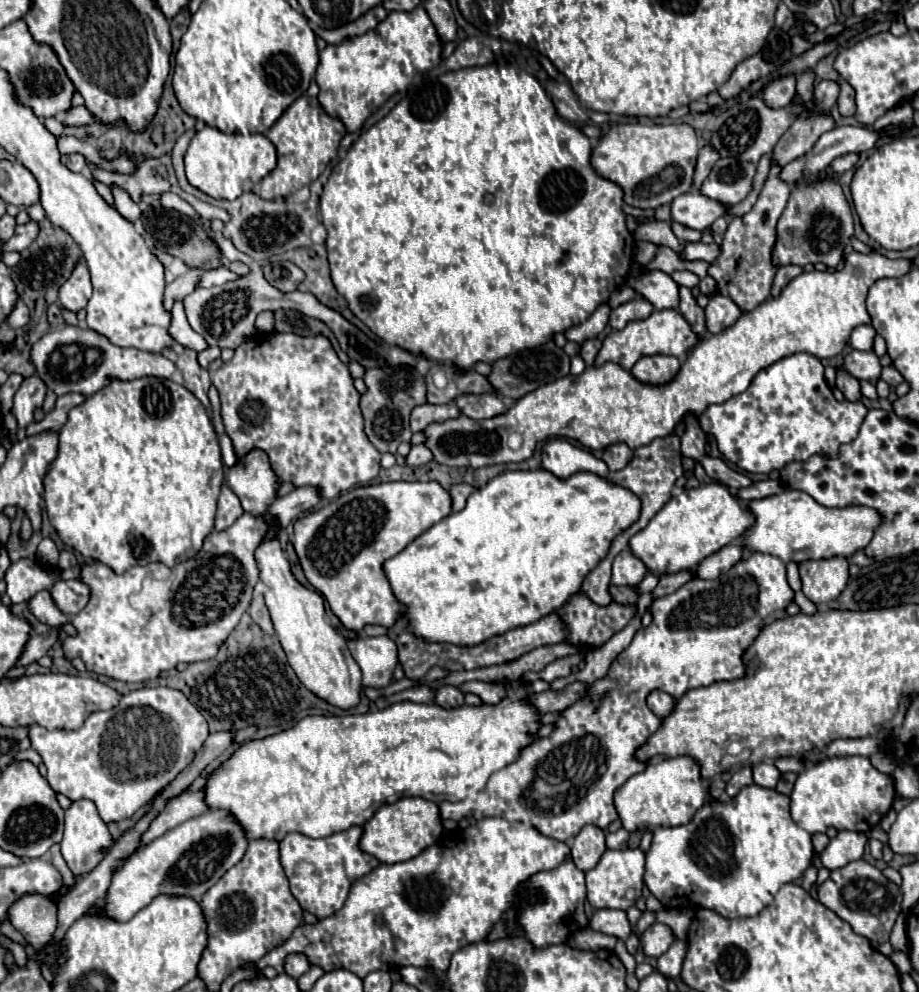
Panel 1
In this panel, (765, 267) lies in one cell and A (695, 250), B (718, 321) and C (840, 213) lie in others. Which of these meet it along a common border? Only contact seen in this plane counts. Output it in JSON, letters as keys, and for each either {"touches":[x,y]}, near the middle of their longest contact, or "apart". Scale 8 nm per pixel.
{"A":{"touches":[719,253]},"B":{"touches":[731,300]},"C":{"touches":[778,219]}}

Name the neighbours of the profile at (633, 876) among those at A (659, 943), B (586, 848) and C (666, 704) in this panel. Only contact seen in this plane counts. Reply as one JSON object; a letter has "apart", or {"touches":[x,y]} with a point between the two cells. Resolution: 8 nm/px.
{"A":"apart","B":{"touches":[598,862]},"C":"apart"}

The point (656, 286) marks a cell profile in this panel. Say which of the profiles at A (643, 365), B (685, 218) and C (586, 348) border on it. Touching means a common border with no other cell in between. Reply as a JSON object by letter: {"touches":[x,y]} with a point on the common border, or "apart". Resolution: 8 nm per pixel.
{"A":"apart","B":"apart","C":"apart"}

